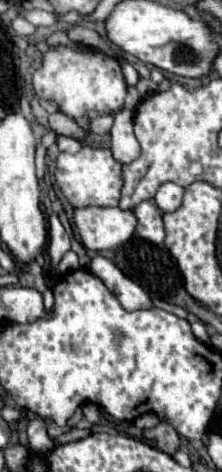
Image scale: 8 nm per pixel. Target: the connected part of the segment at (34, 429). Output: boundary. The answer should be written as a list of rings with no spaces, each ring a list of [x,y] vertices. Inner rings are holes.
[[[35,416],[29,422],[29,426],[27,426],[27,438],[29,438],[31,450],[37,452],[37,454],[47,454],[53,448],[51,438],[47,436],[47,426],[45,426],[45,422],[39,416]]]

